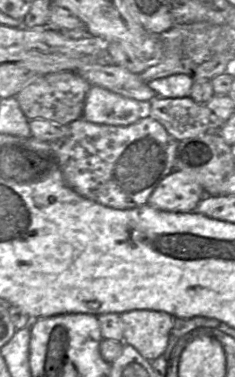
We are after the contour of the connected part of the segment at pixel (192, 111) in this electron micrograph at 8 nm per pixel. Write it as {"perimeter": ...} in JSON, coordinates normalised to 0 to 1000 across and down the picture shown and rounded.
{"perimeter":[[[668,255],[638,273],[634,308],[757,374],[902,347],[885,286],[813,257]]]}

